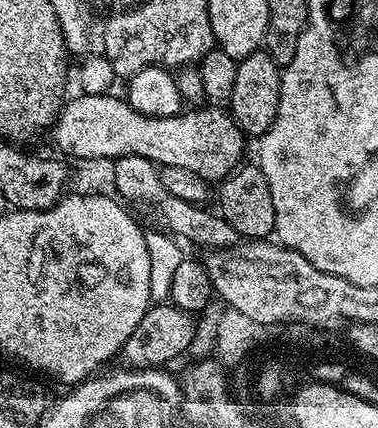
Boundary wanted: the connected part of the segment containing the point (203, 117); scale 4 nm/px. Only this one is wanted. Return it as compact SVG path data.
M110 92L76 96L72 101L70 98L59 110L59 115L53 126L56 147L61 152L68 153L71 159L105 159L106 157L141 155L145 159L155 162L156 166L159 167L164 165L185 167L185 171L193 171L199 178L208 183L222 182L223 178L238 169L244 160L243 141L245 142L245 134L226 108L191 107L172 117L154 117L133 111L133 107L122 96L111 97Z

